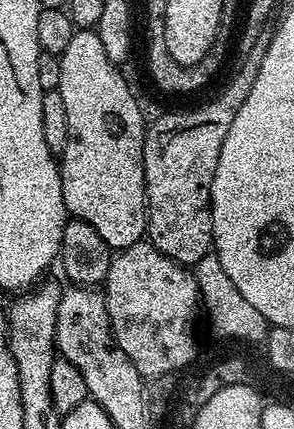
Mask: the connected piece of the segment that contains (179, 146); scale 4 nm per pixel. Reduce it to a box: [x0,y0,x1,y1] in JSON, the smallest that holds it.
[144,30,271,265]

